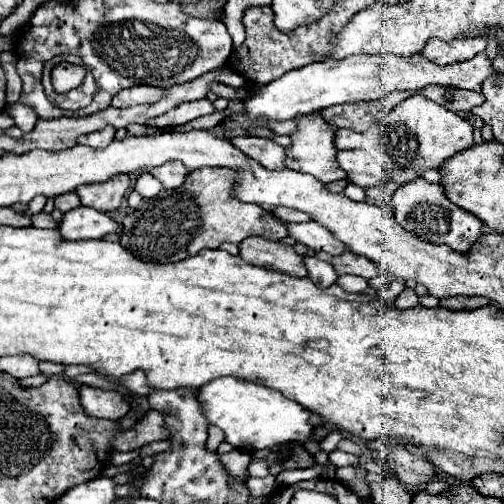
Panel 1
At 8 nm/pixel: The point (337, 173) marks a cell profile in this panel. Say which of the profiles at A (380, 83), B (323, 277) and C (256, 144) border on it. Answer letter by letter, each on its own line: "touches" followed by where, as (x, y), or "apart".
A: touches (305, 114)
B: apart
C: touches (285, 157)

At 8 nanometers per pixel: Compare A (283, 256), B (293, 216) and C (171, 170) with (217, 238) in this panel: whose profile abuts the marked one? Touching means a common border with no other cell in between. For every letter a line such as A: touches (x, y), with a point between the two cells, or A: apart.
A: touches (258, 236)
B: touches (277, 217)
C: touches (179, 186)

